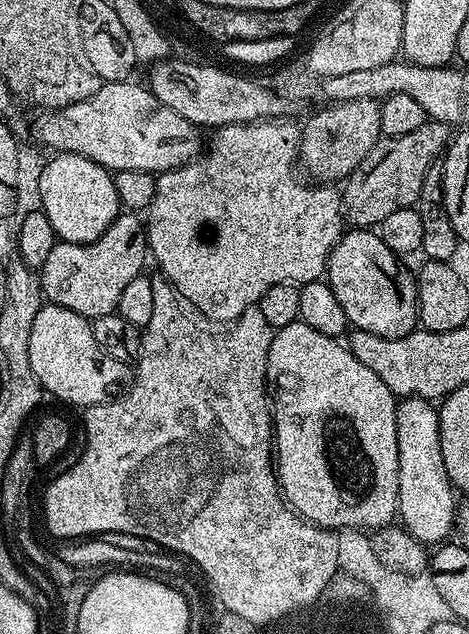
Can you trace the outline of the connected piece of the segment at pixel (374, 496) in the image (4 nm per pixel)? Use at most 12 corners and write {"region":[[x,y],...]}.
{"region":[[276,329],[286,504],[386,529],[398,397],[336,336]]}

